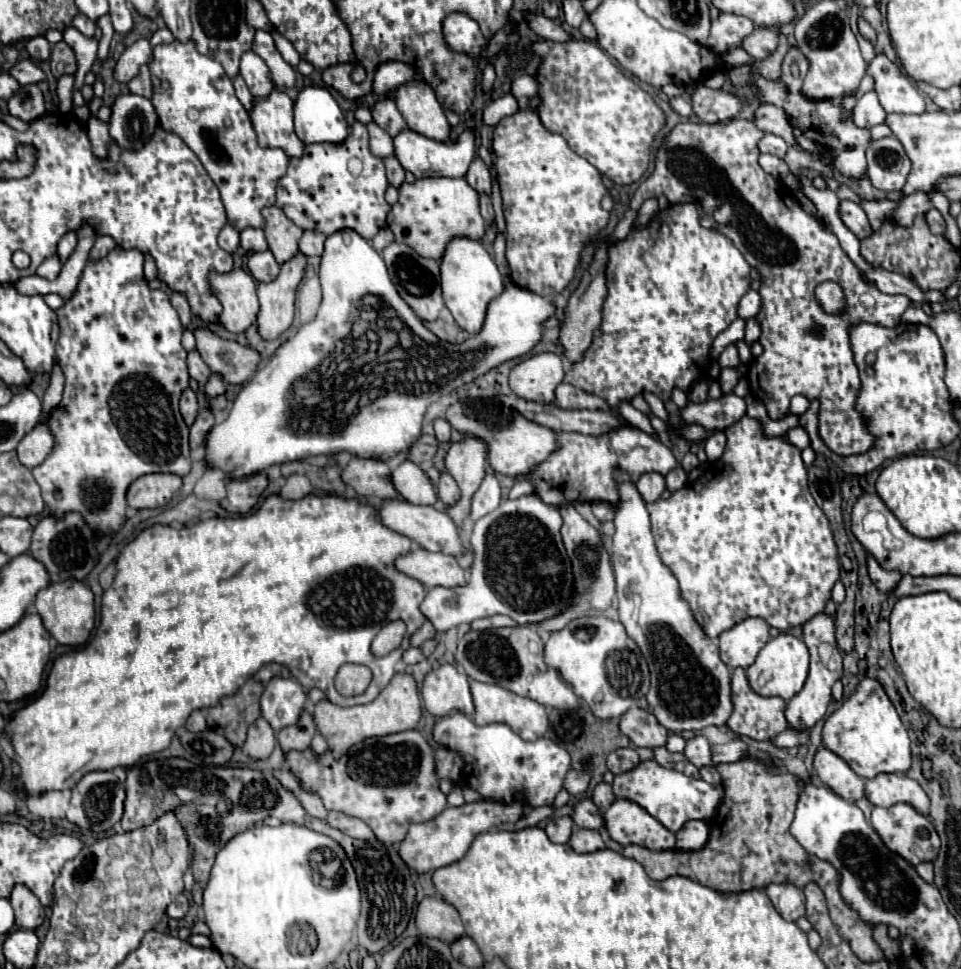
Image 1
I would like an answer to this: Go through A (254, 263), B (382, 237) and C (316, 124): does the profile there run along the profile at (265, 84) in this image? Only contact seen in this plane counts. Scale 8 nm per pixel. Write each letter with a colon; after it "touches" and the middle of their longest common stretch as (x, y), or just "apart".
A: apart
B: apart
C: apart

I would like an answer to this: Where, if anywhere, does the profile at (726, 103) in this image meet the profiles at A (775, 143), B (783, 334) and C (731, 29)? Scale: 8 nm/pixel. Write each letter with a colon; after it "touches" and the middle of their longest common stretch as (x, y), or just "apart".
A: apart
B: touches (715, 122)
C: apart

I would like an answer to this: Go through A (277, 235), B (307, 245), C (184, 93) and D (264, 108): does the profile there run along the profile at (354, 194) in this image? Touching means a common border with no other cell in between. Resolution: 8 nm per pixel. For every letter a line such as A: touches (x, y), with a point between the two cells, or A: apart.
A: touches (289, 218)
B: touches (317, 230)
C: touches (280, 180)
D: touches (301, 155)

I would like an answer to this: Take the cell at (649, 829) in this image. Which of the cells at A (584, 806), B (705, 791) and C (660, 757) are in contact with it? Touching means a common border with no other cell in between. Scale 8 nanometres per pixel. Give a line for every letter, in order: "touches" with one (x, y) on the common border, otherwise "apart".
A: touches (603, 820)
B: touches (648, 812)
C: apart

